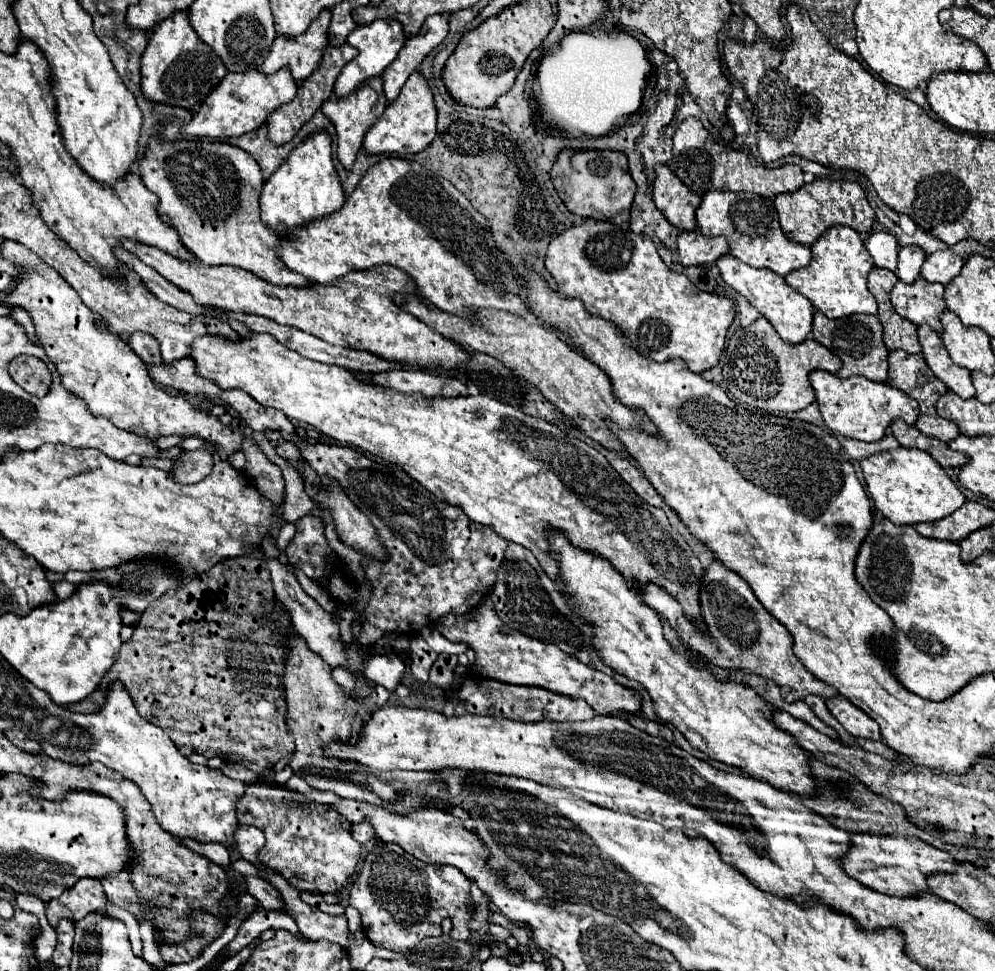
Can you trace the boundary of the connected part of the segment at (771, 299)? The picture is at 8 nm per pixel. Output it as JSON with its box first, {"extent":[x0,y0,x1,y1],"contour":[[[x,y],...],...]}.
{"extent":[716,255,814,343],"contour":[[[722,255],[716,261],[722,279],[736,289],[740,295],[744,295],[750,305],[754,305],[770,323],[772,327],[778,331],[778,335],[786,341],[786,343],[802,343],[810,331],[812,331],[812,315],[814,315],[814,307],[810,303],[810,299],[806,299],[802,293],[794,291],[790,285],[786,285],[784,277],[768,271],[768,269],[756,269],[746,265],[744,261],[740,261],[734,255]]]}

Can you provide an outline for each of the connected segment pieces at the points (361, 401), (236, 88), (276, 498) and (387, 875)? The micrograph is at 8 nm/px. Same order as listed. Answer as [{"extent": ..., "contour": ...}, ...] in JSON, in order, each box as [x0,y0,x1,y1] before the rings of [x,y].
[{"extent":[190,333,708,635],"contour":[[[250,333],[238,341],[228,341],[224,337],[198,337],[190,347],[190,359],[196,363],[198,375],[214,381],[222,391],[242,389],[260,405],[274,407],[292,421],[312,425],[340,443],[354,445],[388,463],[400,465],[414,481],[434,493],[440,501],[460,507],[474,523],[488,525],[500,537],[530,549],[546,575],[558,585],[560,565],[558,555],[548,549],[550,529],[564,533],[574,547],[610,561],[610,565],[626,579],[628,587],[638,589],[640,585],[654,583],[666,589],[666,593],[682,605],[686,619],[692,621],[704,635],[708,633],[700,609],[700,579],[704,575],[704,567],[694,557],[688,543],[670,527],[662,509],[652,507],[650,503],[646,503],[644,509],[644,501],[626,481],[622,481],[600,451],[564,433],[560,427],[524,415],[518,407],[482,393],[456,399],[428,399],[420,393],[404,395],[388,387],[368,385],[358,381],[348,369],[310,361],[300,353],[286,349],[266,333]]]},{"extent":[182,67,298,139],"contour":[[[282,67],[274,75],[264,75],[256,69],[244,73],[228,73],[214,89],[214,93],[206,97],[194,119],[186,127],[182,127],[182,135],[222,139],[222,137],[238,137],[248,131],[254,131],[268,119],[268,115],[274,109],[288,103],[296,95],[296,89],[298,83],[292,79],[288,67]]]},{"extent":[242,439,284,505],"contour":[[[244,439],[242,453],[246,455],[244,473],[254,481],[256,489],[270,499],[274,505],[282,505],[284,499],[284,477],[278,465],[274,465],[254,443]]]},{"extent":[350,845,474,951],"contour":[[[378,845],[366,859],[364,867],[350,889],[350,905],[362,917],[362,931],[372,945],[390,951],[408,951],[426,937],[440,937],[442,923],[450,919],[450,937],[468,941],[474,935],[470,925],[470,881],[452,865],[426,865],[410,857],[398,845]]]}]

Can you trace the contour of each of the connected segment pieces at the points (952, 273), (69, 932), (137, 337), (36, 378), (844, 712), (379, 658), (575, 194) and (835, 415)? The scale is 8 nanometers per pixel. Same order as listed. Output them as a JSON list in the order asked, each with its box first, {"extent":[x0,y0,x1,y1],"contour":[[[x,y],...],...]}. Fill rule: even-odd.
[{"extent":[922,249,964,285],"contour":[[[952,249],[936,251],[926,257],[926,261],[922,265],[922,277],[926,281],[946,285],[960,273],[962,265],[964,265],[964,261]]]},{"extent":[56,919,74,945],"contour":[[[62,919],[62,921],[58,923],[58,927],[56,927],[56,933],[58,933],[58,937],[64,937],[64,939],[60,941],[60,945],[70,945],[70,943],[72,943],[72,937],[74,937],[74,923]]]},{"extent":[128,331,162,365],"contour":[[[138,331],[138,333],[130,335],[128,343],[130,343],[130,349],[144,363],[148,363],[148,365],[160,365],[160,361],[162,361],[162,357],[160,357],[160,343],[154,337],[150,337],[148,333],[140,333]]]},{"extent":[10,355,52,397],"contour":[[[18,355],[10,361],[12,379],[30,395],[44,397],[52,385],[52,373],[44,361],[32,355]]]},{"extent":[826,695,880,739],"contour":[[[838,695],[826,701],[830,713],[836,717],[836,721],[854,737],[866,737],[866,739],[880,739],[880,729],[878,723],[870,717],[866,717],[858,707],[854,707],[846,697]]]},{"extent":[366,655,404,693],"contour":[[[372,655],[366,661],[366,677],[374,681],[376,685],[386,687],[390,693],[396,691],[396,687],[402,681],[404,675],[404,661],[398,655]]]},{"extent":[550,149,636,223],"contour":[[[562,149],[554,161],[550,171],[554,189],[558,191],[560,199],[568,207],[570,213],[590,219],[602,219],[610,223],[624,223],[630,219],[630,207],[636,193],[636,183],[628,169],[628,159],[620,151],[576,151],[576,149]]]},{"extent":[810,369,918,441],"contour":[[[816,369],[810,373],[810,383],[814,387],[824,423],[832,433],[852,437],[852,439],[862,439],[862,441],[878,441],[882,439],[892,419],[904,419],[910,425],[916,423],[918,419],[918,403],[914,399],[910,399],[896,387],[868,381],[862,375],[840,379],[828,371]]]}]

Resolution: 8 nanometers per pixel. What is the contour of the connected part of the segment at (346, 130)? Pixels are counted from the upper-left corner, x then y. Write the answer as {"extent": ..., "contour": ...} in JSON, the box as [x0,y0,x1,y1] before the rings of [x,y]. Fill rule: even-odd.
{"extent":[322,77,388,171],"contour":[[[374,77],[366,83],[362,83],[360,89],[356,89],[354,93],[346,95],[346,97],[330,97],[324,105],[322,105],[322,111],[324,115],[334,123],[336,127],[336,135],[338,135],[338,159],[340,163],[350,171],[352,165],[354,165],[354,159],[362,147],[362,141],[364,141],[364,135],[368,131],[368,127],[384,113],[388,105],[388,99],[384,95],[384,89],[382,89],[382,79],[380,77]]]}

